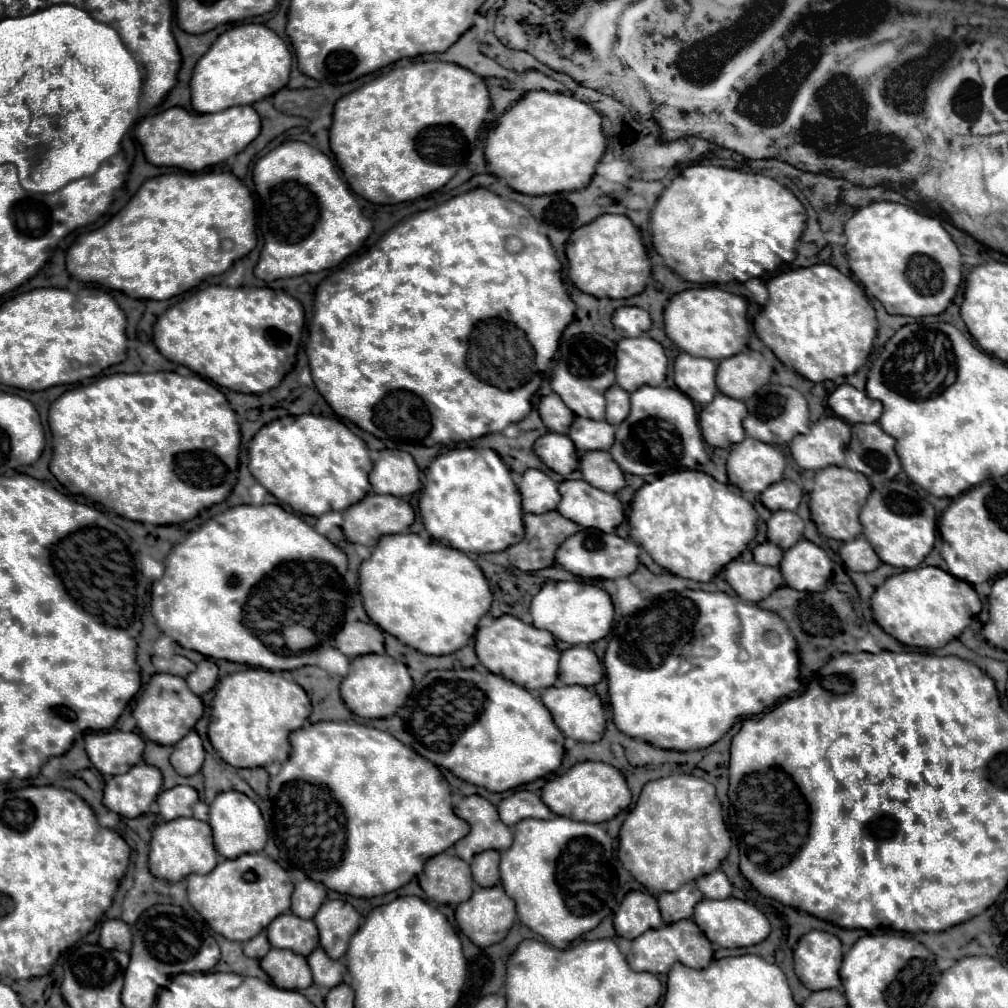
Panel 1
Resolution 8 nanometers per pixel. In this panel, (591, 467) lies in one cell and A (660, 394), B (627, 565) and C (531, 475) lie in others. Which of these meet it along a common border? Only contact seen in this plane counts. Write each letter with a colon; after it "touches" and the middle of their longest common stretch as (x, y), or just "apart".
A: touches (616, 462)
B: apart
C: apart

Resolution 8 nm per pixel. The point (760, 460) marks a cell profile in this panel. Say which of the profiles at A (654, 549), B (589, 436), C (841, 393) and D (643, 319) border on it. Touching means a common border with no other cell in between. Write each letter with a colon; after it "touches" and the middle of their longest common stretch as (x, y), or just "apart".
A: touches (737, 488)
B: apart
C: apart
D: apart

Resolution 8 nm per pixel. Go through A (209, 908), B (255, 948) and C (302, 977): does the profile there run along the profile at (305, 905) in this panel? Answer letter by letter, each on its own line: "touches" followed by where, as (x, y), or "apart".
A: touches (290, 897)
B: apart
C: apart

